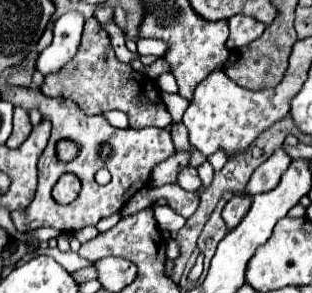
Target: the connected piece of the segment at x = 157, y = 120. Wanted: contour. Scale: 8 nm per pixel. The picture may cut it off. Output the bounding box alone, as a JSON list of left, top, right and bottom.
[40,18,172,128]

